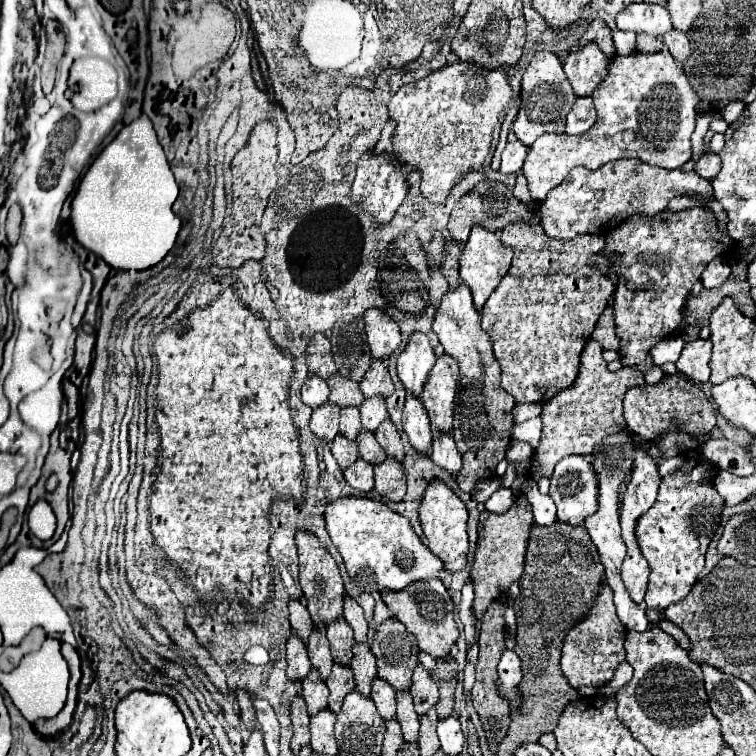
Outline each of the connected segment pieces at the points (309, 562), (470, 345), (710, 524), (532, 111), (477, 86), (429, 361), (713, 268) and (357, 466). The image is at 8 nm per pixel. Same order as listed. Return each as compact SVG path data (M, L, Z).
M298 530L296 534L296 546L298 546L298 558L300 558L300 588L304 592L306 598L306 606L310 610L310 616L314 620L316 626L324 626L326 622L336 620L338 616L342 616L342 608L344 608L344 584L340 578L340 570L334 562L334 558L330 556L330 552L324 548L324 544L310 532Z
M466 284L450 288L444 294L436 310L432 330L438 334L444 352L460 364L452 426L452 436L462 454L462 468L456 474L456 482L464 492L472 492L478 480L496 476L496 464L506 456L506 448L512 440L510 428L514 424L510 410L516 402L500 388L500 364L494 360L490 336L480 328L480 312L474 308L472 294Z
M700 440L687 452L685 463L676 474L662 478L654 506L638 520L636 526L640 550L650 564L646 606L652 610L666 610L672 602L680 602L684 596L688 596L704 568L704 554L722 518L722 496L712 490L712 484L702 482L716 468L700 453L704 442L706 440Z
M540 50L534 54L532 62L528 64L524 78L522 78L522 94L520 94L520 110L512 124L518 140L526 146L532 146L534 140L542 134L562 134L564 132L564 120L570 112L572 104L576 100L576 94L562 70L562 62L556 54Z
M462 60L448 64L432 74L428 74L422 80L404 84L392 96L388 110L390 110L390 118L398 122L396 134L392 138L392 154L394 156L398 154L404 164L418 168L418 172L422 174L420 190L426 200L430 200L434 204L444 202L446 196L450 194L452 186L456 182L460 182L464 178L464 174L478 170L484 164L484 160L488 156L494 124L498 122L502 110L508 106L510 98L512 98L512 88L506 80L504 68L488 70L488 68L480 68L478 64L462 62Z
M414 332L406 348L398 354L398 376L408 392L420 398L428 372L436 362L436 354L426 334Z
M718 256L706 266L702 274L702 284L704 288L716 288L716 286L722 286L728 276L730 276L730 266L724 260L724 256Z
M358 458L352 466L344 470L344 478L352 488L360 492L370 492L374 488L374 466Z

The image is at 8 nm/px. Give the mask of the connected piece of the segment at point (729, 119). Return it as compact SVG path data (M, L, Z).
M741 101L729 102L721 111L722 118L729 124L738 120L744 111L745 103Z

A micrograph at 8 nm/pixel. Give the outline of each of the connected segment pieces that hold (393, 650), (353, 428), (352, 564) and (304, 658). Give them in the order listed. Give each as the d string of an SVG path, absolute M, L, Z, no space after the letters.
M396 618L384 620L374 634L372 652L376 656L378 676L388 680L394 690L408 690L412 672L418 664L418 642Z
M356 406L342 408L340 412L340 434L348 440L356 440L356 434L360 432L360 412Z
M344 496L338 498L336 502L330 502L324 510L326 518L326 530L338 548L338 552L344 558L346 570L352 576L352 580L364 590L364 592L380 592L384 588L388 590L402 590L408 584L416 580L428 580L428 578L438 578L440 572L444 570L444 564L440 562L438 556L434 556L428 546L422 544L422 540L416 536L412 524L408 518L400 516L394 512L388 504L382 500L372 500L372 498L358 498L358 496Z
M290 636L288 642L286 642L286 658L288 658L288 678L292 680L302 680L312 664L310 664L310 658L308 658L308 652L306 652L306 644L298 638L298 636Z

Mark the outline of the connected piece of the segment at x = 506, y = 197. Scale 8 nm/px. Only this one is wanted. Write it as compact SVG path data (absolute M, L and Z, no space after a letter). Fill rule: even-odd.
M480 180L480 184L476 184L476 188L472 188L472 192L466 192L466 196L462 196L456 206L452 208L452 216L450 216L450 222L448 222L448 230L450 234L460 242L464 244L468 240L468 234L470 234L470 228L474 224L480 224L484 228L488 228L490 232L500 232L506 224L512 224L512 222L530 222L530 224L538 224L540 218L538 218L538 210L522 204L520 200L516 200L512 196L512 188L504 182L494 182L494 180Z

